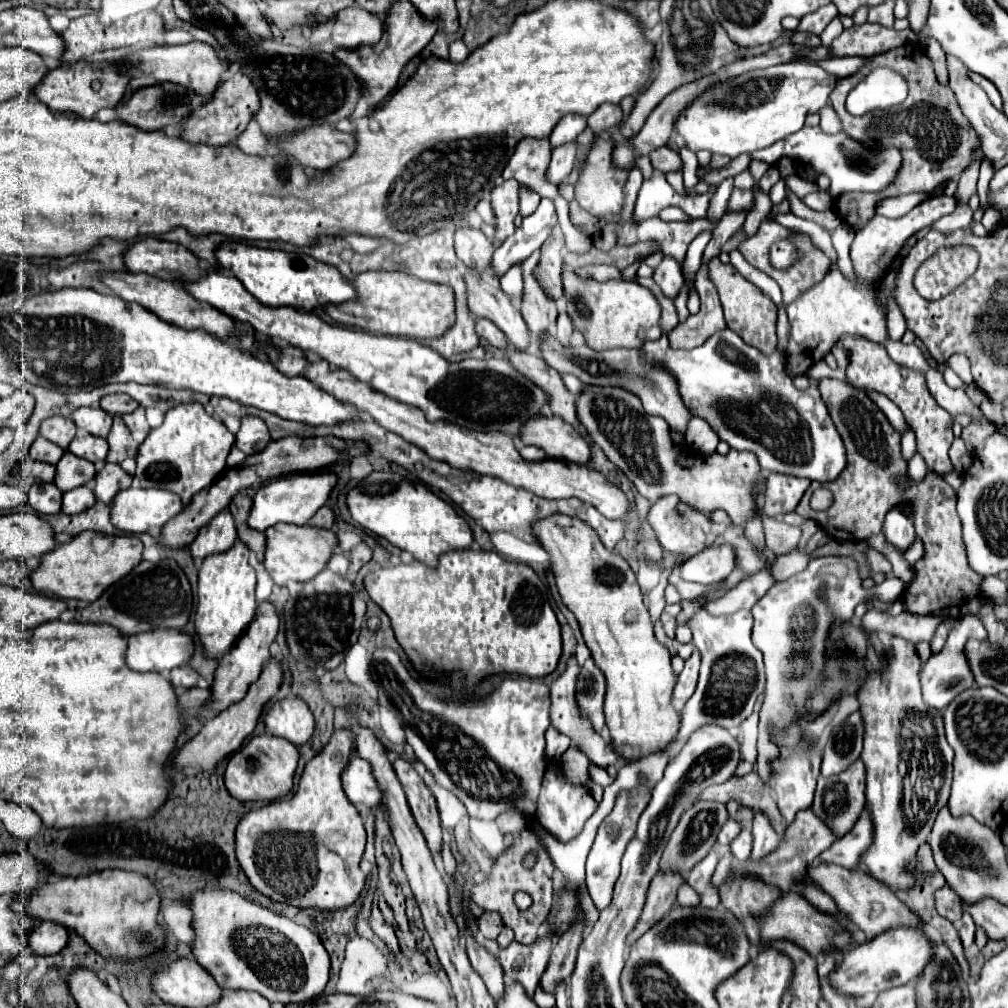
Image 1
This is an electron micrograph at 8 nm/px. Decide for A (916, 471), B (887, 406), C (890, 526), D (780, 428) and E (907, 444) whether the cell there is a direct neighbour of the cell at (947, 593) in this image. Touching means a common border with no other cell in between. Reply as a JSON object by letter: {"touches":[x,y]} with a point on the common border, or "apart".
{"A":{"touches":[913,481]},"B":{"touches":[882,413]},"C":{"touches":[913,520]},"D":{"touches":[841,440]},"E":{"touches":[900,450]}}

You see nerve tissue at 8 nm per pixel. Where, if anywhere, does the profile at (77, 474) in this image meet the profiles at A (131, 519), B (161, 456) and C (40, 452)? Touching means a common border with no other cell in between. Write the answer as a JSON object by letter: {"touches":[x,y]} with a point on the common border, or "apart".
{"A":"apart","B":"apart","C":{"touches":[60,458]}}

